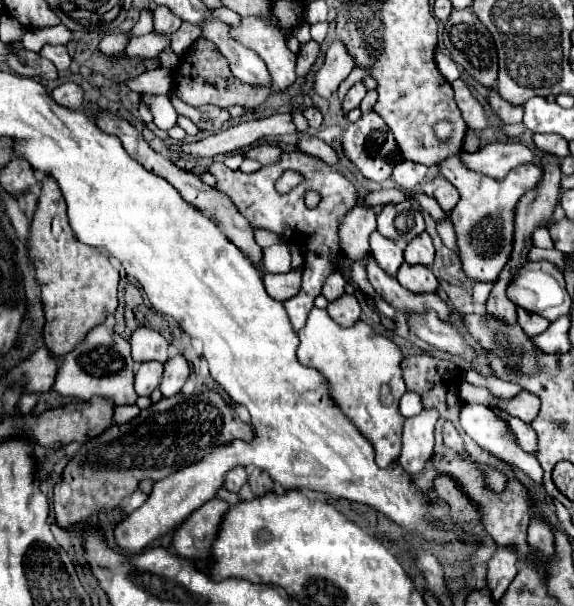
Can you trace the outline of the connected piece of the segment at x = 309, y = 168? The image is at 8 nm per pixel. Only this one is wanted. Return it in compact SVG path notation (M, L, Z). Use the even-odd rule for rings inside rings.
M302 151L284 153L278 165L266 165L260 171L250 173L250 175L242 171L232 171L220 161L210 165L210 173L216 177L214 187L234 203L234 207L250 221L252 227L268 229L276 233L282 241L298 245L298 249L302 251L304 255L302 289L296 297L284 303L294 331L300 331L306 325L308 313L314 307L314 299L320 295L320 289L324 285L324 279L330 275L330 269L338 271L342 267L342 249L340 249L340 239L338 239L340 223L338 221L342 221L348 215L348 211L358 203L356 187L342 173L338 173L334 167L324 163L320 157L306 155ZM284 159L286 159L286 165L284 165ZM286 169L302 173L304 183L300 183L298 187L294 187L288 193L278 193L274 183ZM306 191L320 193L320 203L316 209L308 209L304 205ZM322 229L326 229L326 237L322 237Z

